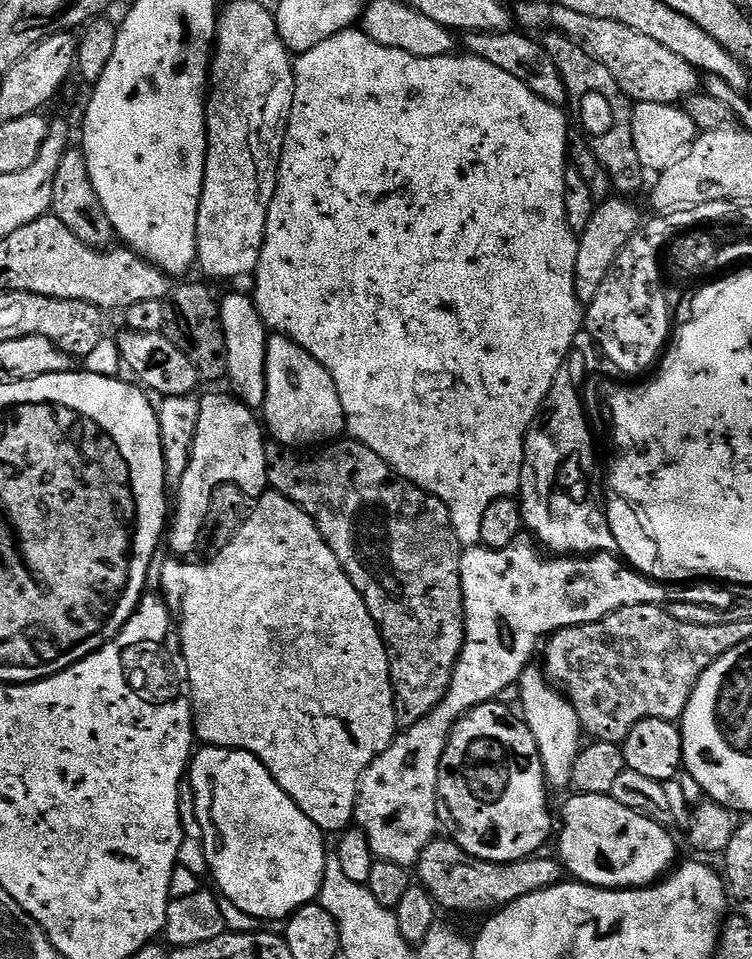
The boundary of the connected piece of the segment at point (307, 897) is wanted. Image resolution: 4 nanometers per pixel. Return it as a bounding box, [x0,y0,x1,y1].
[186,747,330,922]

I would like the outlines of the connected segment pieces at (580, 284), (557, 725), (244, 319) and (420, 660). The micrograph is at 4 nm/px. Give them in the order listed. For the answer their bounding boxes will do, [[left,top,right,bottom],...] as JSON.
[[574,198,641,306],[518,666,582,789],[219,290,270,410],[264,438,464,730]]

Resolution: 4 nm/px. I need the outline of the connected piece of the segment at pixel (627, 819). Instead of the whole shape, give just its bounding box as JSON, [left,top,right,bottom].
[558,794,677,888]

